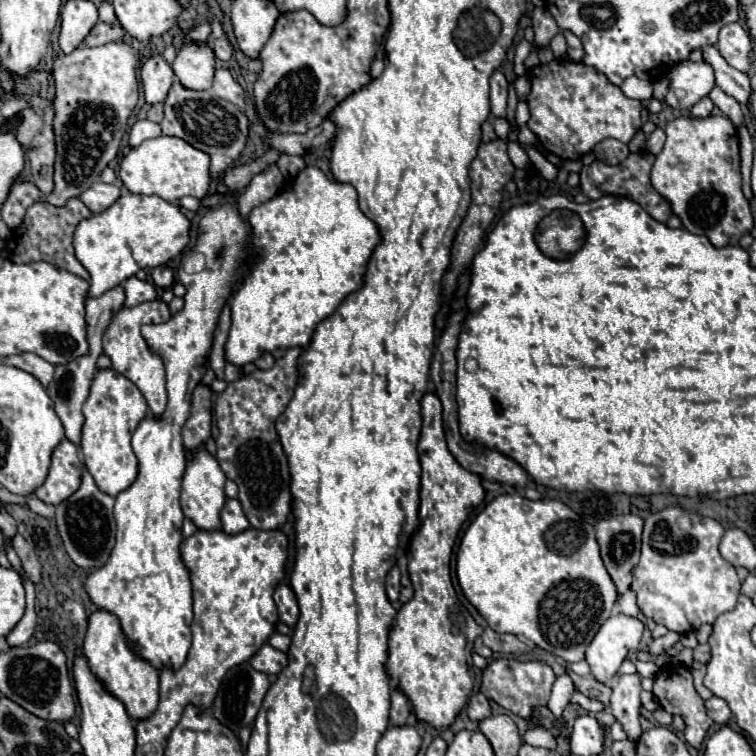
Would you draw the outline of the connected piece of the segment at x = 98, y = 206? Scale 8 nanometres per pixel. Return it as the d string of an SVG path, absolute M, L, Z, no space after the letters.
M93 183L87 191L83 191L79 195L79 199L91 209L91 213L99 213L105 211L107 207L111 207L117 199L119 199L121 191L117 185L107 185L107 183Z

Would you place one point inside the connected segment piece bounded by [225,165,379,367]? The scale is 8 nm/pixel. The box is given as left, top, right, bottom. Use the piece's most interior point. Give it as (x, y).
(311, 244)

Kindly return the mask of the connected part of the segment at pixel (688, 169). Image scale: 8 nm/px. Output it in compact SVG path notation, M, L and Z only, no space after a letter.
M709 115L705 119L699 117L679 117L667 123L665 127L667 141L663 151L655 157L651 169L653 187L671 203L673 213L681 219L683 227L689 233L705 235L715 247L735 245L741 235L753 229L753 215L749 201L741 191L741 161L739 161L739 137L737 127L727 115Z

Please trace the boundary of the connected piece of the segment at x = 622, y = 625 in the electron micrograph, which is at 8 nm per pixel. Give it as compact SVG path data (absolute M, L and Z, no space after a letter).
M621 613L609 617L585 649L585 659L593 677L607 685L617 675L629 651L639 647L641 633L643 623L639 619L631 619Z

